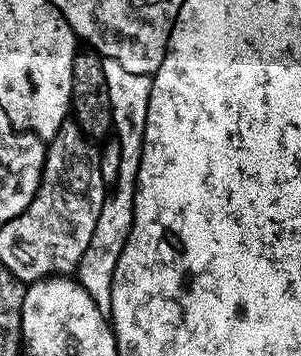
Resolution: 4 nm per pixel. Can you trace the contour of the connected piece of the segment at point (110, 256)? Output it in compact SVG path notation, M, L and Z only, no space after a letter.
M124 73L124 93L128 96L128 125L120 129L120 167L116 173L116 190L107 194L102 215L98 215L98 227L94 227L94 235L90 239L90 247L86 247L86 255L82 255L80 268L78 270L78 280L92 299L96 301L97 307L105 311L111 310L110 291L114 283L114 267L118 267L118 255L122 255L122 247L126 247L126 239L132 230L134 223L134 195L136 194L136 180L140 170L140 152L144 142L144 128L146 127L146 111L150 101L150 91L152 90L152 79L149 75L134 75Z

